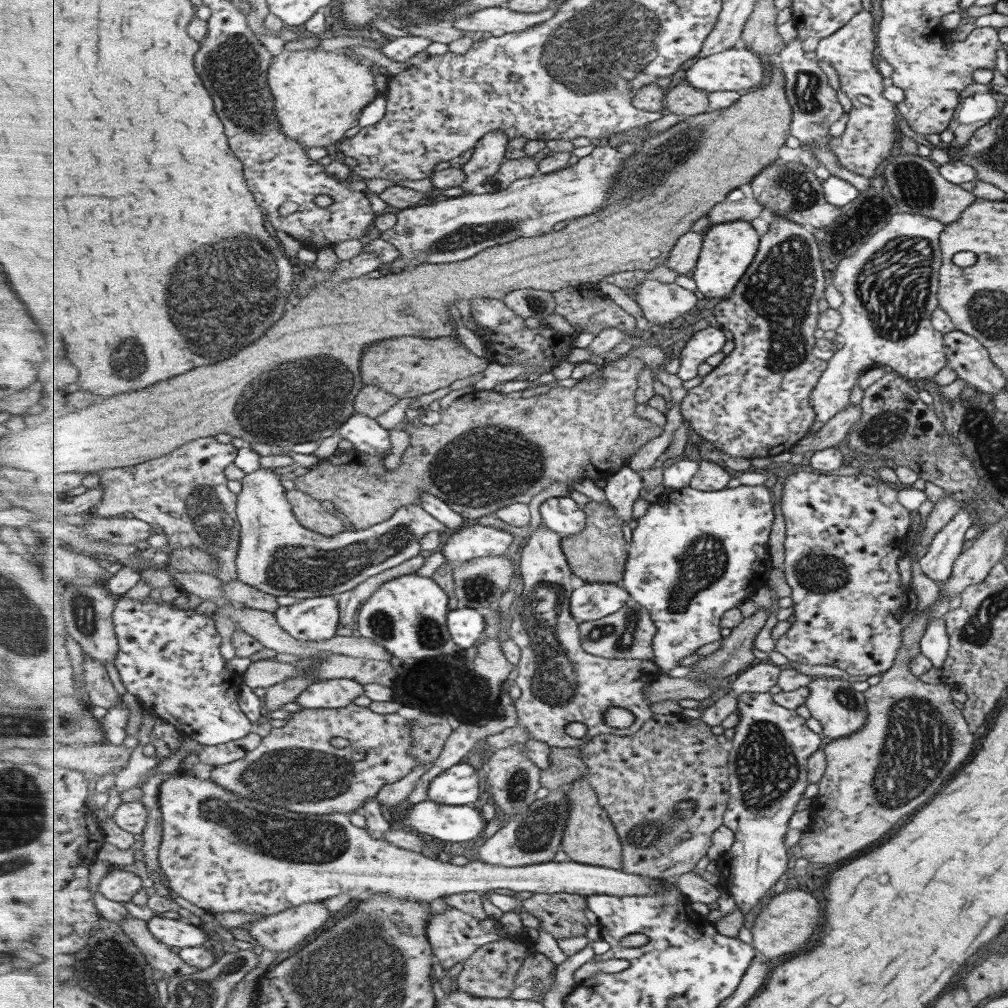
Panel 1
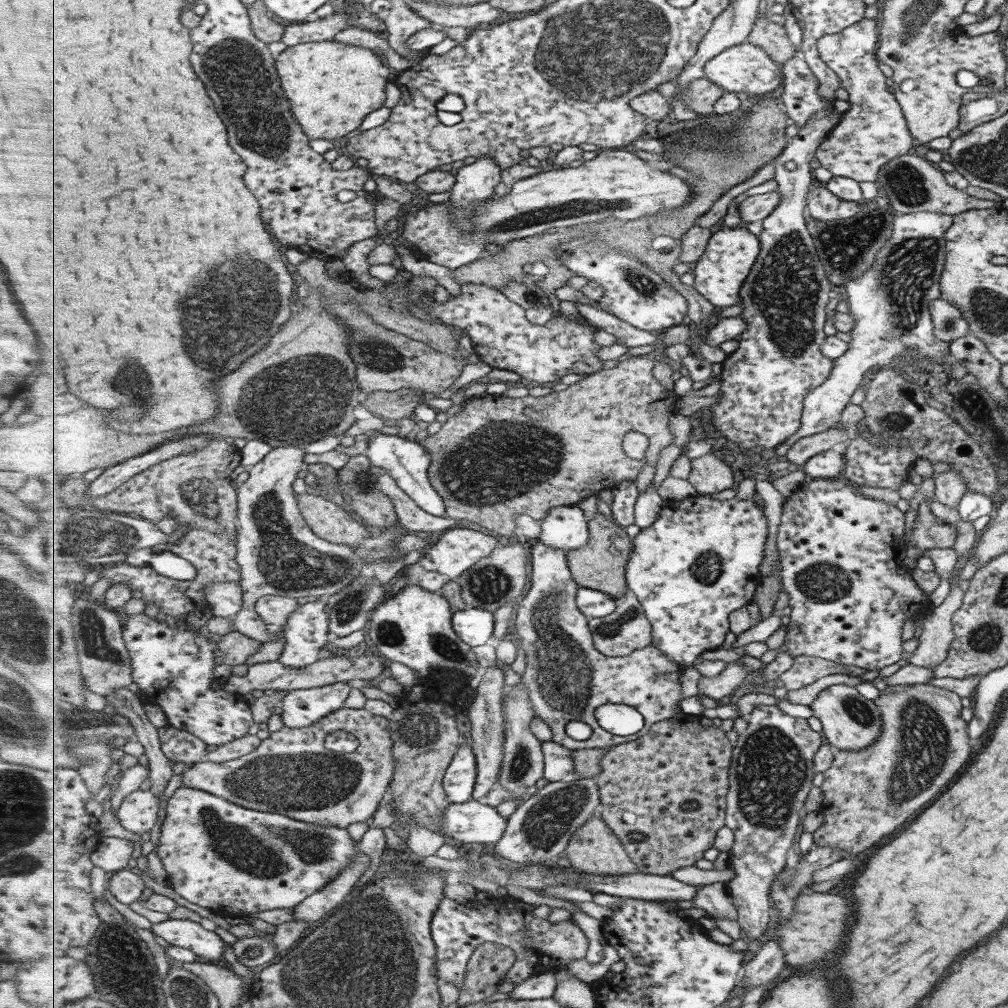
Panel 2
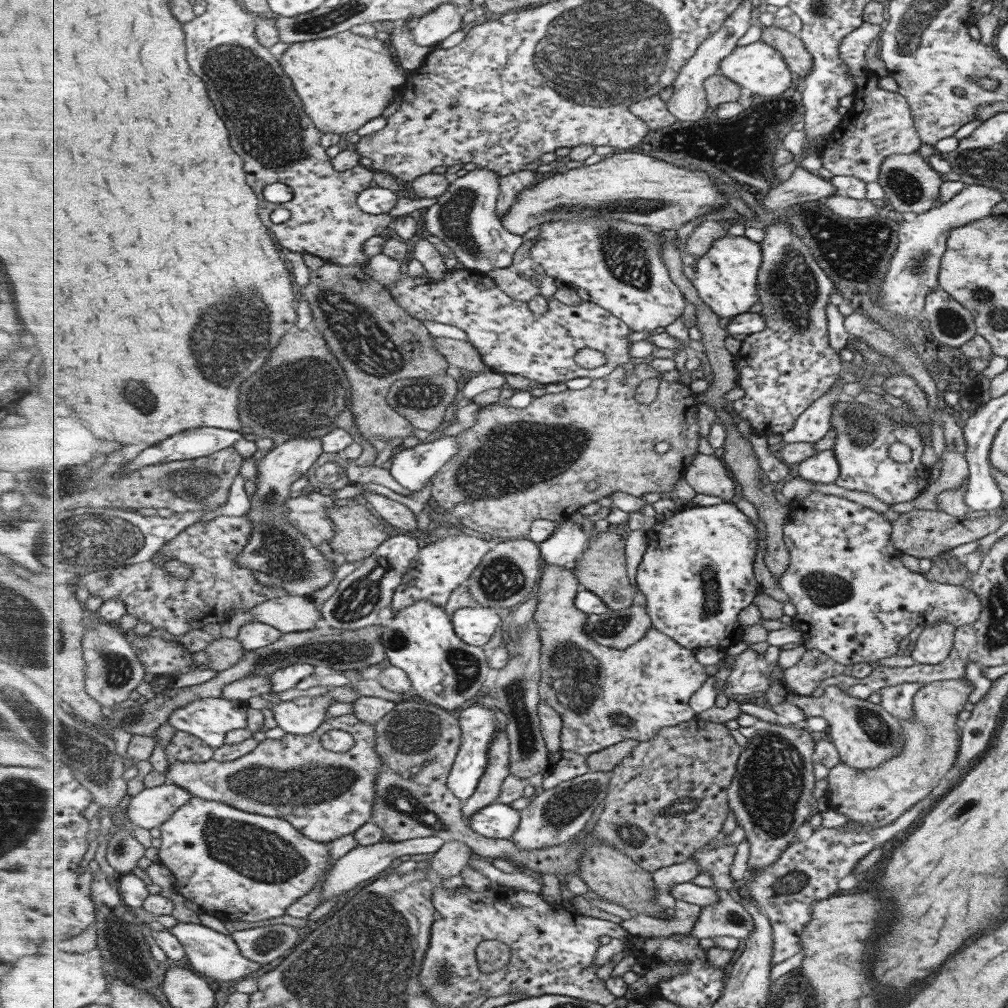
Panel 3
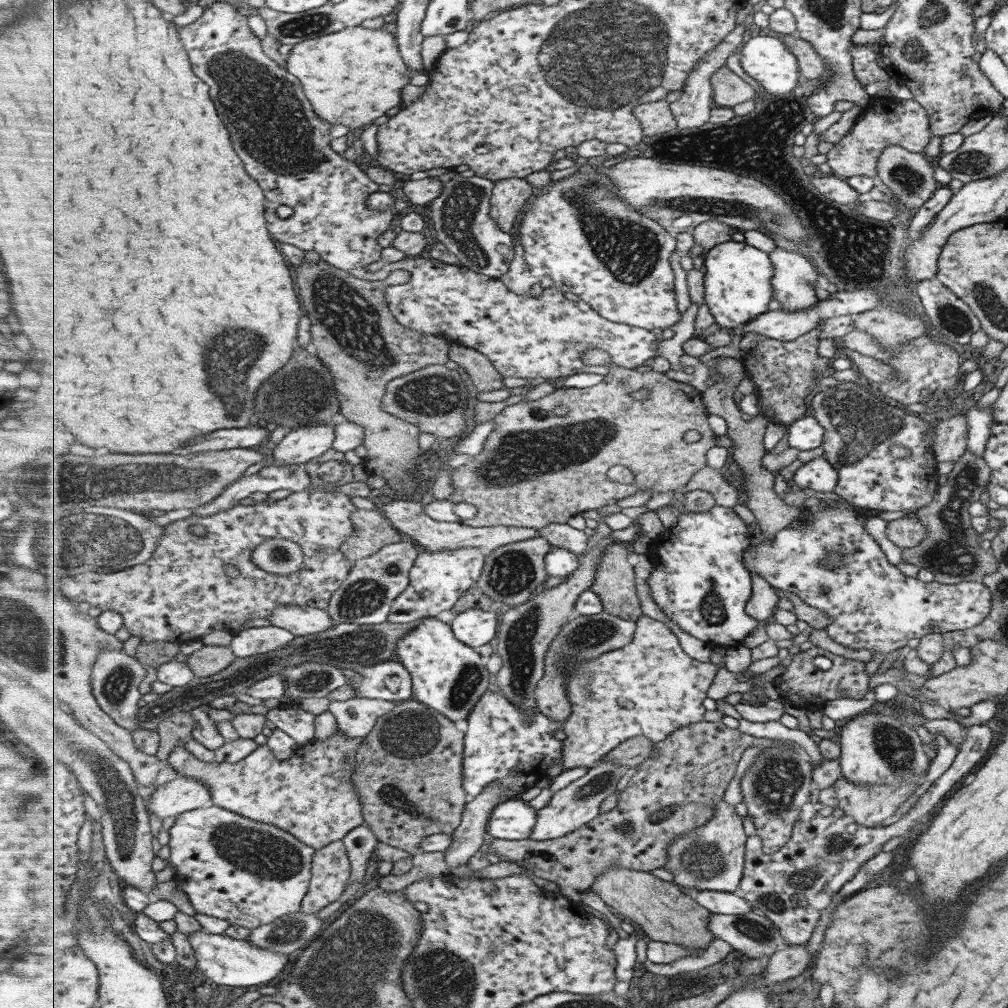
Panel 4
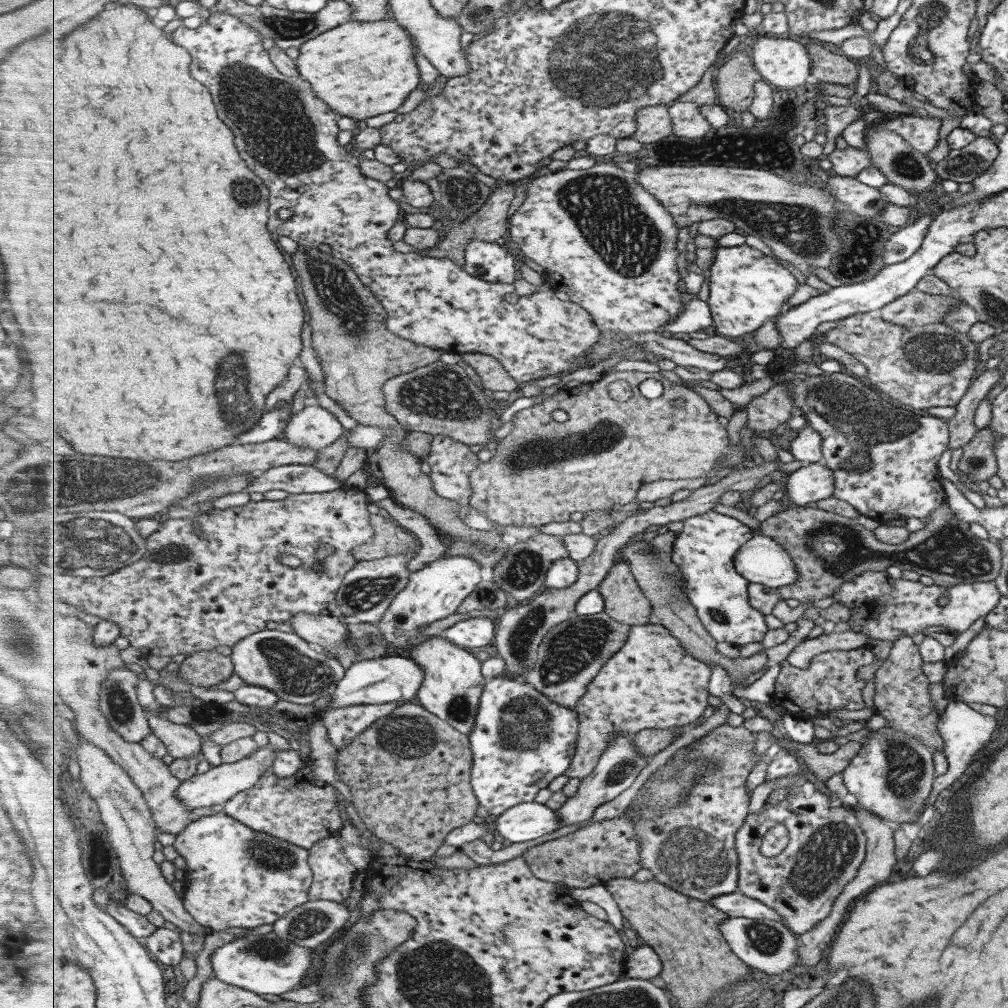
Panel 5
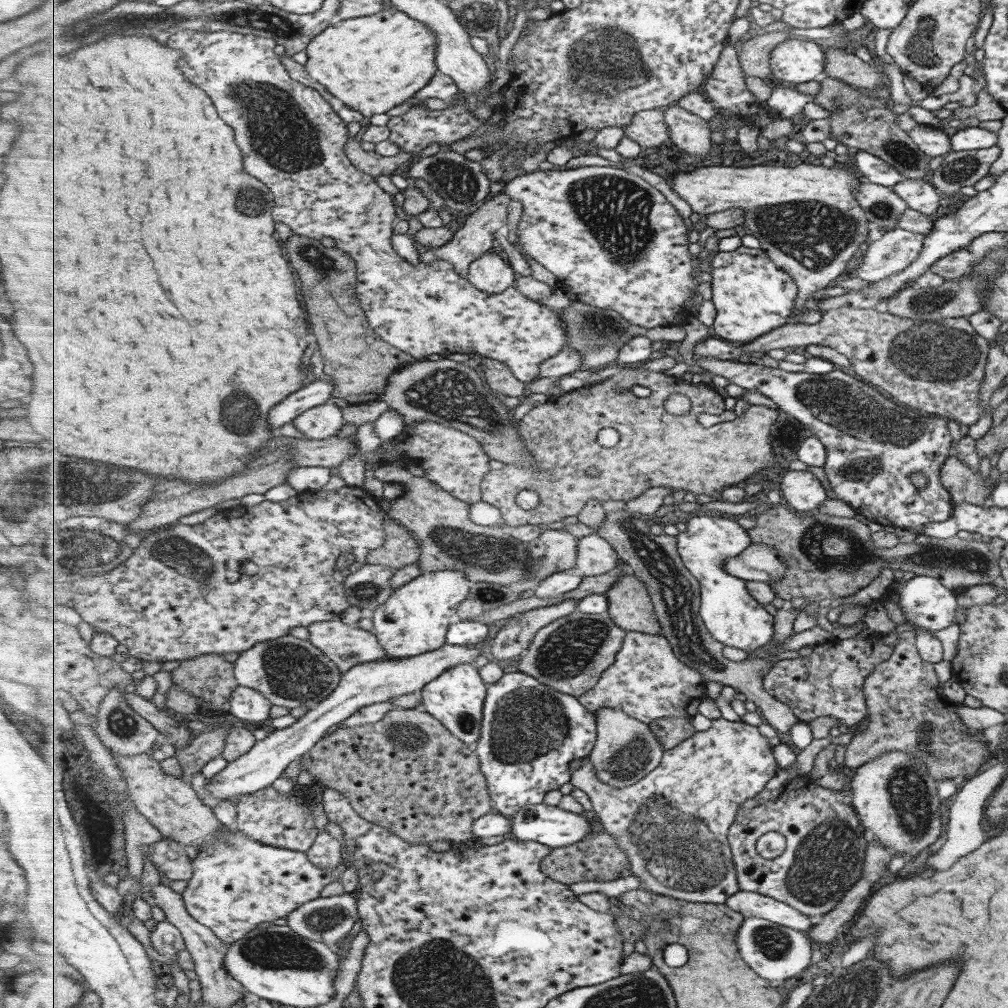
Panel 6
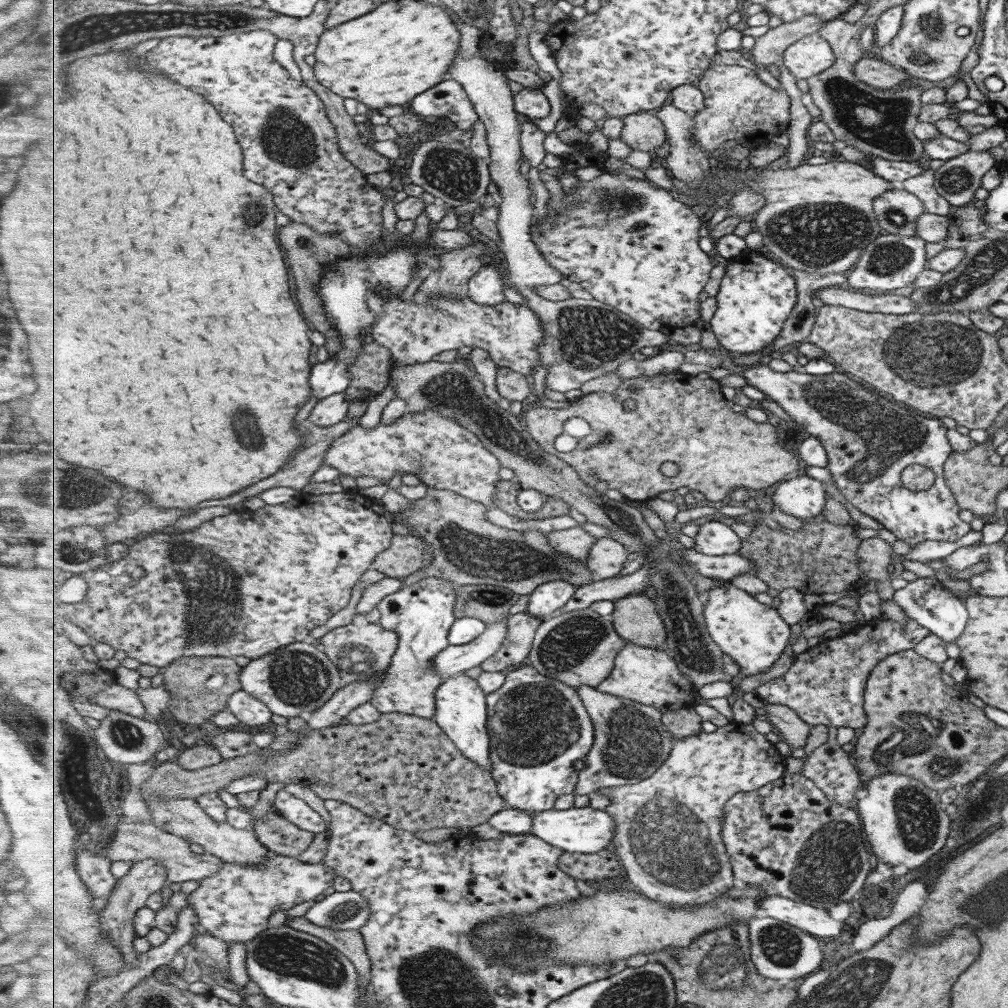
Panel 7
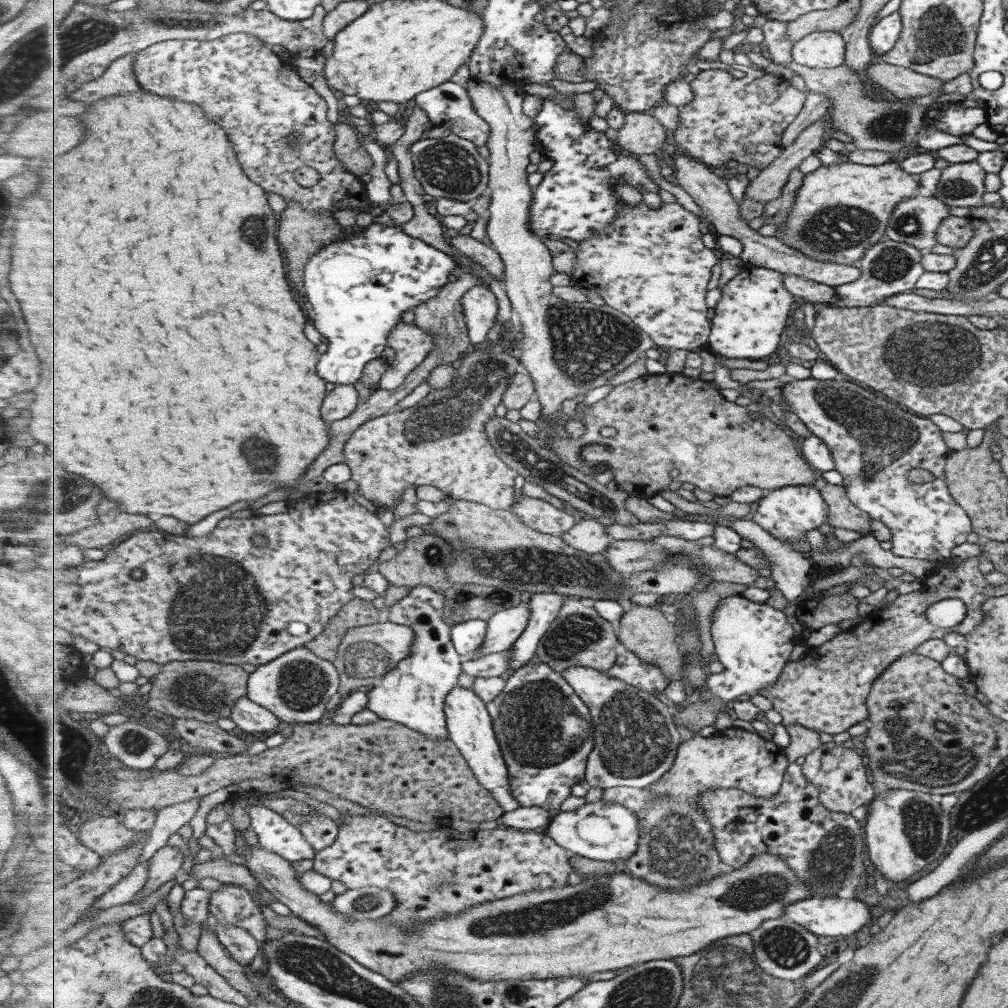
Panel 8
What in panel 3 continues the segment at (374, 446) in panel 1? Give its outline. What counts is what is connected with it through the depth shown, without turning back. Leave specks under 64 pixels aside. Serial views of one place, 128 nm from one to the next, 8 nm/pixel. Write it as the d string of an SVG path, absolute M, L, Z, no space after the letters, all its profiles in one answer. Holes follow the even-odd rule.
M458 435L421 442L411 448L399 445L392 450L389 469L393 478L409 493L419 492L459 451Z

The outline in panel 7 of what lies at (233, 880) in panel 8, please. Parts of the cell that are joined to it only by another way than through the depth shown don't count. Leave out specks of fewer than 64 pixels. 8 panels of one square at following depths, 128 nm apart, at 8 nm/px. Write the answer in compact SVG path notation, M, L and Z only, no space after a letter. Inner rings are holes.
M126 820L119 823L114 838L108 842L107 856L111 861L134 860L135 863L156 858L158 863L166 868L169 883L189 882L189 880L199 882L215 874L225 864L218 856L206 852L195 854L191 850L191 842L182 836L164 832L152 824L131 823Z

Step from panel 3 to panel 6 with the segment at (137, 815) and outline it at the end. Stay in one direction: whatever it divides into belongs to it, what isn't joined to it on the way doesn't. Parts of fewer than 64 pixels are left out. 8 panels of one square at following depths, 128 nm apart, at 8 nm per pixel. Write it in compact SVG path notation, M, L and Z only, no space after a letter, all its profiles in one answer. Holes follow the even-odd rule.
M446 644L417 657L387 658L354 666L342 675L338 687L323 702L309 709L287 728L277 729L264 739L257 741L256 746L249 753L231 762L219 776L209 780L207 791L221 802L224 799L235 799L235 796L253 794L274 785L293 760L307 755L318 741L358 710L365 706L389 702L404 694L421 693L422 688L433 682L442 672L461 663L473 663L473 659L479 654L481 654L481 648L475 648L473 645L464 647Z

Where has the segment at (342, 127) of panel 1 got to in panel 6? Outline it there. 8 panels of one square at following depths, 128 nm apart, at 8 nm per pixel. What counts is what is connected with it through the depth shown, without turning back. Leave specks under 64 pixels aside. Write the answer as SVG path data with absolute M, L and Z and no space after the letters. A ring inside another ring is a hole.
M392 6L373 16L337 20L306 50L307 73L349 108L372 117L407 102L437 76L438 42L434 30Z

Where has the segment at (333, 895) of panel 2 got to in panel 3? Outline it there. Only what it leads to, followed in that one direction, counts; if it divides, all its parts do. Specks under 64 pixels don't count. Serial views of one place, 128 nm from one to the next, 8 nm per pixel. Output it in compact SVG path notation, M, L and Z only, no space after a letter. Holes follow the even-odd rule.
M427 836L425 838L414 838L406 841L392 842L391 840L383 840L374 845L358 846L351 852L342 856L332 868L329 880L323 888L322 900L331 900L335 896L345 893L354 893L356 887L359 887L362 882L375 878L377 874L380 876L386 874L389 866L393 864L395 858L401 858L405 854L431 854L432 852L439 852L440 848L446 843L446 840L439 836Z

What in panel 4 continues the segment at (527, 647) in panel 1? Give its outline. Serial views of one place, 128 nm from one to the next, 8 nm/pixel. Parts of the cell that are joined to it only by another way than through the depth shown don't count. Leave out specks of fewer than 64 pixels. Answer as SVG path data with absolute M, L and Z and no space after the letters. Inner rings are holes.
M642 616L637 621L636 635L630 645L590 661L578 659L578 663L572 666L572 673L566 680L566 694L571 701L572 713L565 721L563 770L577 766L591 768L630 738L646 736L659 744L677 729L703 721L703 700L708 697L721 665L691 658L667 624L649 616Z

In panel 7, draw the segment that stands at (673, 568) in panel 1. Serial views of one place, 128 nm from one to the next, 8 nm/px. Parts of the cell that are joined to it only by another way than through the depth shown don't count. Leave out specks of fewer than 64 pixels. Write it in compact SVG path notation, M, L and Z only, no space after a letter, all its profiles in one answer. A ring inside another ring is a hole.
M707 521L694 536L693 550L710 556L725 556L739 553L743 543L739 534L730 525ZM719 580L721 586L713 587L706 595L706 609L704 612L706 623L711 638L722 648L723 652L730 656L732 660L740 667L740 672L746 676L752 674L761 674L769 670L783 654L783 650L789 644L791 638L792 626L787 624L785 618L779 614L777 608L767 604L761 604L757 598L749 594L746 590L739 588L731 581Z

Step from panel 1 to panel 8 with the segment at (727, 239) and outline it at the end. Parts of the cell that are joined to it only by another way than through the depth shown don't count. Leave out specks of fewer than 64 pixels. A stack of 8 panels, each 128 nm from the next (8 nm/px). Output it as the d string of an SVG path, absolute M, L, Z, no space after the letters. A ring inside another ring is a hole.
M745 261L744 269L724 286L721 301L714 308L707 346L727 359L758 360L773 356L799 301L783 284L783 273Z

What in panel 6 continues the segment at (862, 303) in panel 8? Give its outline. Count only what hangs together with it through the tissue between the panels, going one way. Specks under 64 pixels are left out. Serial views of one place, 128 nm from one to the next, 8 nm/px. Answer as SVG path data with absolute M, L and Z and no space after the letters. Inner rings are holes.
M902 228L883 230L877 240L868 241L862 263L855 269L855 277L873 283L903 272L918 255L923 239L922 234Z

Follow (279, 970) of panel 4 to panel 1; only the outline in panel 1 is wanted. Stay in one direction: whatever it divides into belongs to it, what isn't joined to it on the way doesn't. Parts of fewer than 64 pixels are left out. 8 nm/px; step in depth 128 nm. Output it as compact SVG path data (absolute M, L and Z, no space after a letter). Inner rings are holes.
M154 916L148 920L148 927L157 940L170 947L176 946L180 949L203 945L215 947L207 934L197 927L197 921L195 920L186 922L181 919Z

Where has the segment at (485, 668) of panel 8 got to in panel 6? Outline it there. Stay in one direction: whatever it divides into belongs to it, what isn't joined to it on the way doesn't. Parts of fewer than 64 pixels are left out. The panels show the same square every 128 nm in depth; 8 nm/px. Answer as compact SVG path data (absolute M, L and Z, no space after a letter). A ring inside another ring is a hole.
M582 598L567 599L556 605L532 609L513 617L494 638L491 653L495 661L504 665L521 657L541 628L577 611L579 601Z

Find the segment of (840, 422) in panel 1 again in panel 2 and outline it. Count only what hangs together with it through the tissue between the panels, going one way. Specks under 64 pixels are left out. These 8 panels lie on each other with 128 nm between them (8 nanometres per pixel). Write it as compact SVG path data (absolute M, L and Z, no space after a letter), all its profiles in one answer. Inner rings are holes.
M833 425L823 432L800 438L791 445L785 456L791 465L802 468L811 456L825 452L835 444L847 443L847 438L845 431L840 431Z

